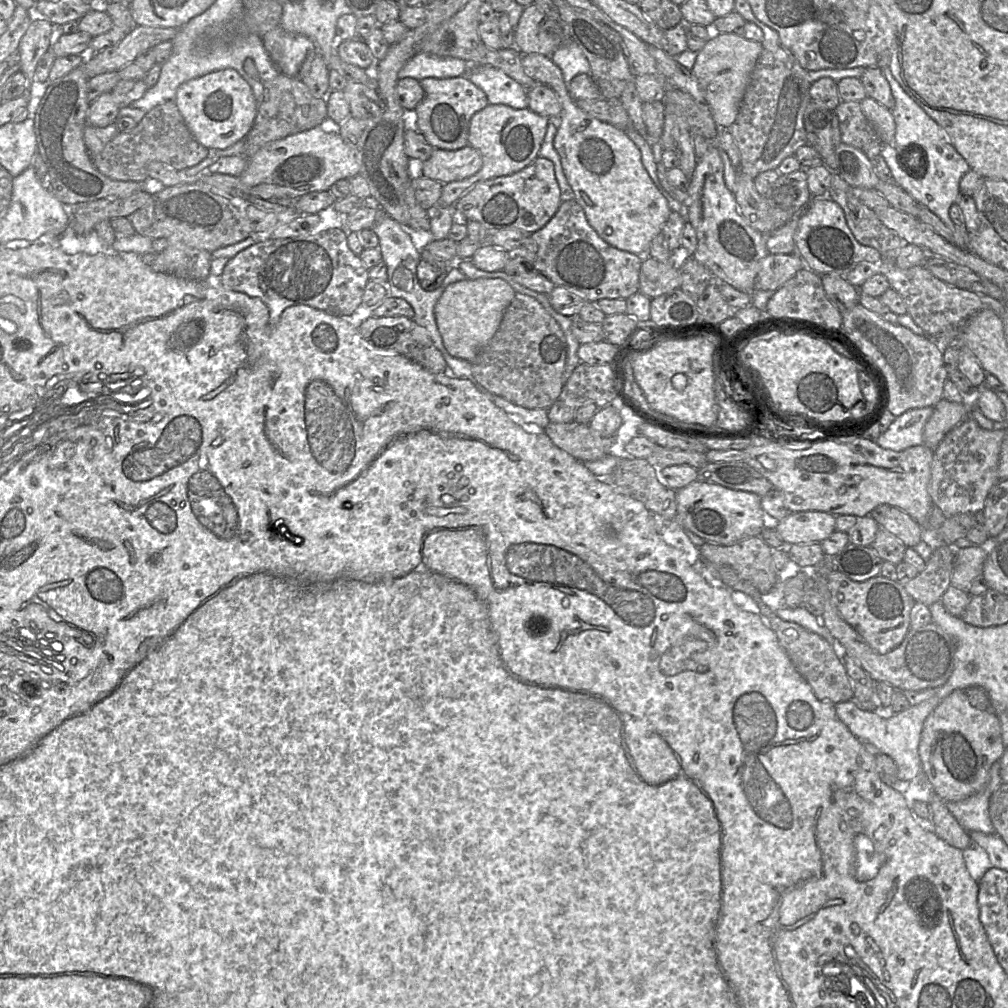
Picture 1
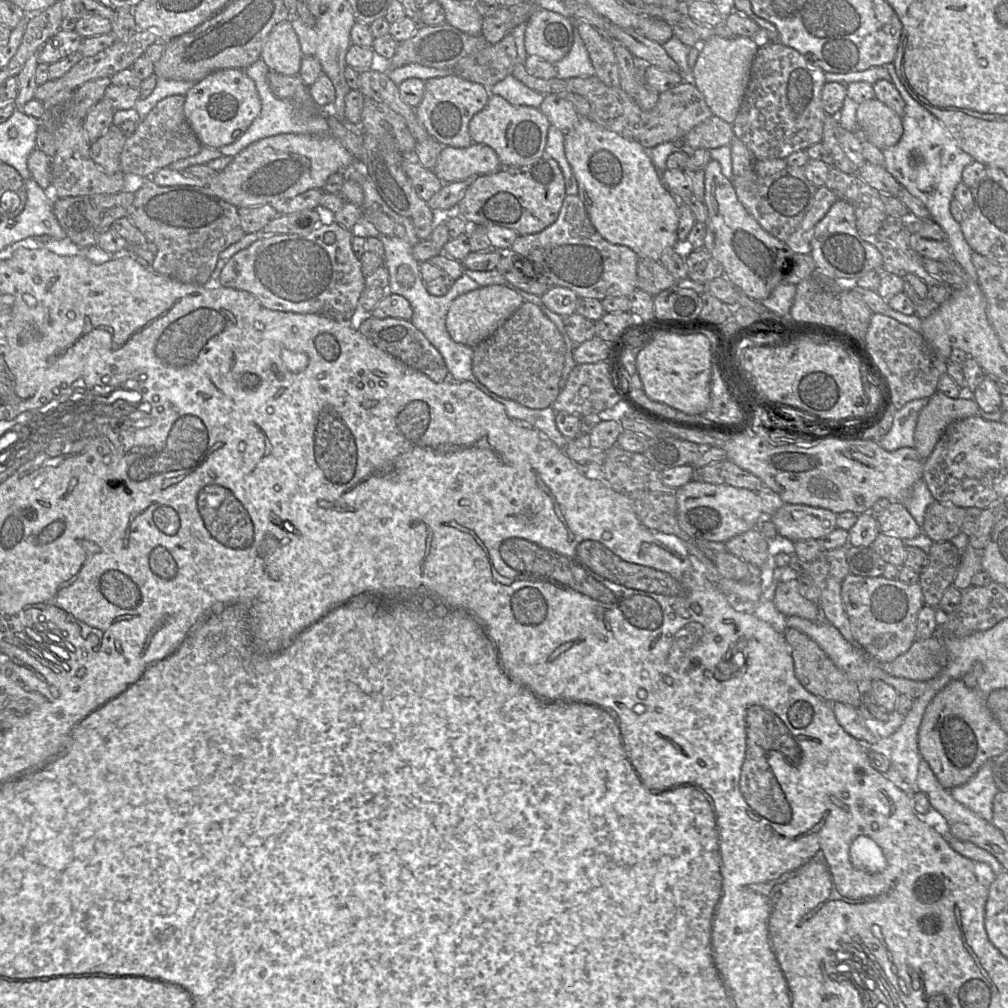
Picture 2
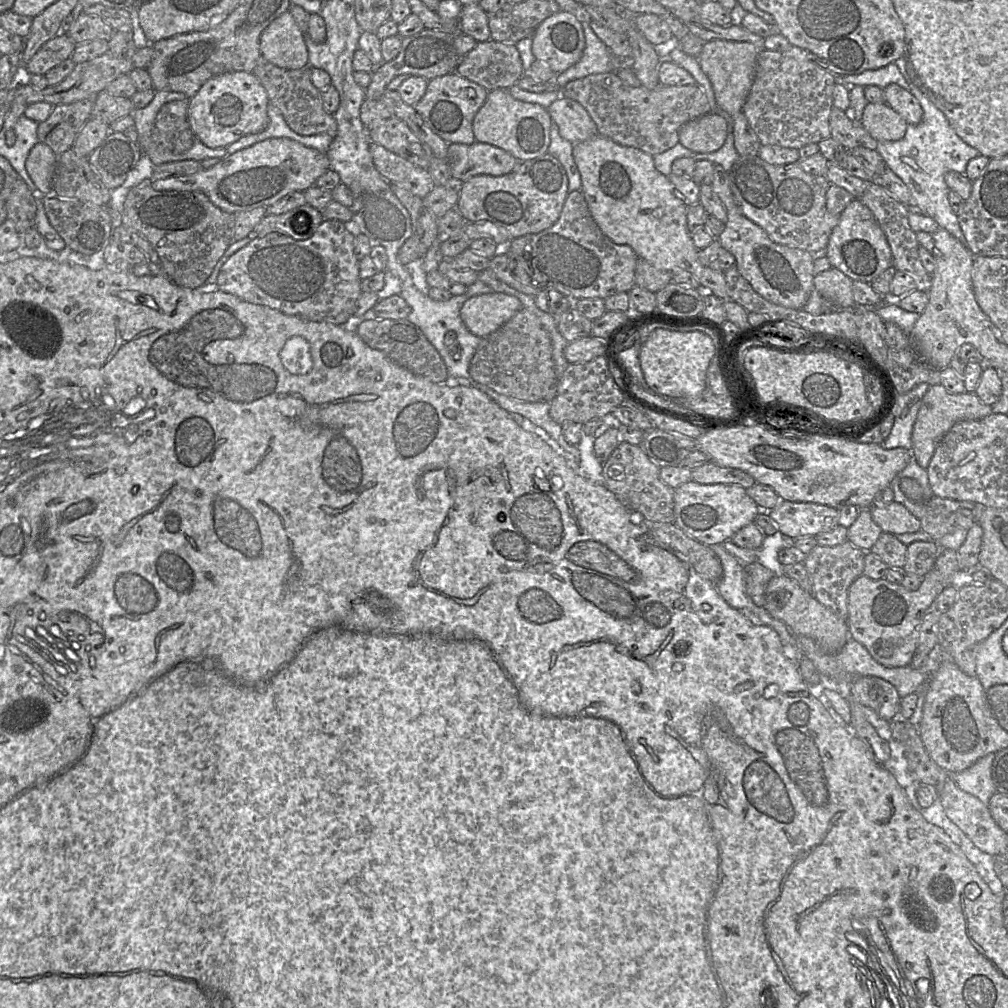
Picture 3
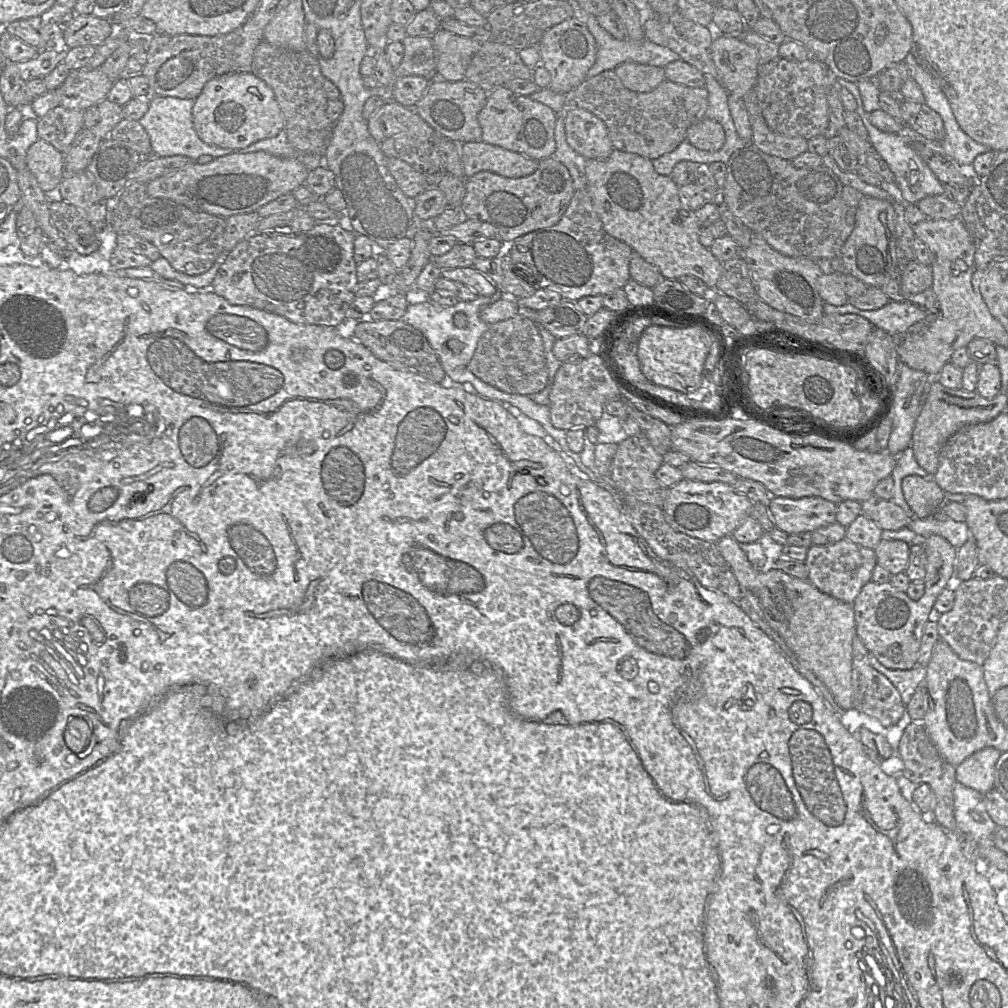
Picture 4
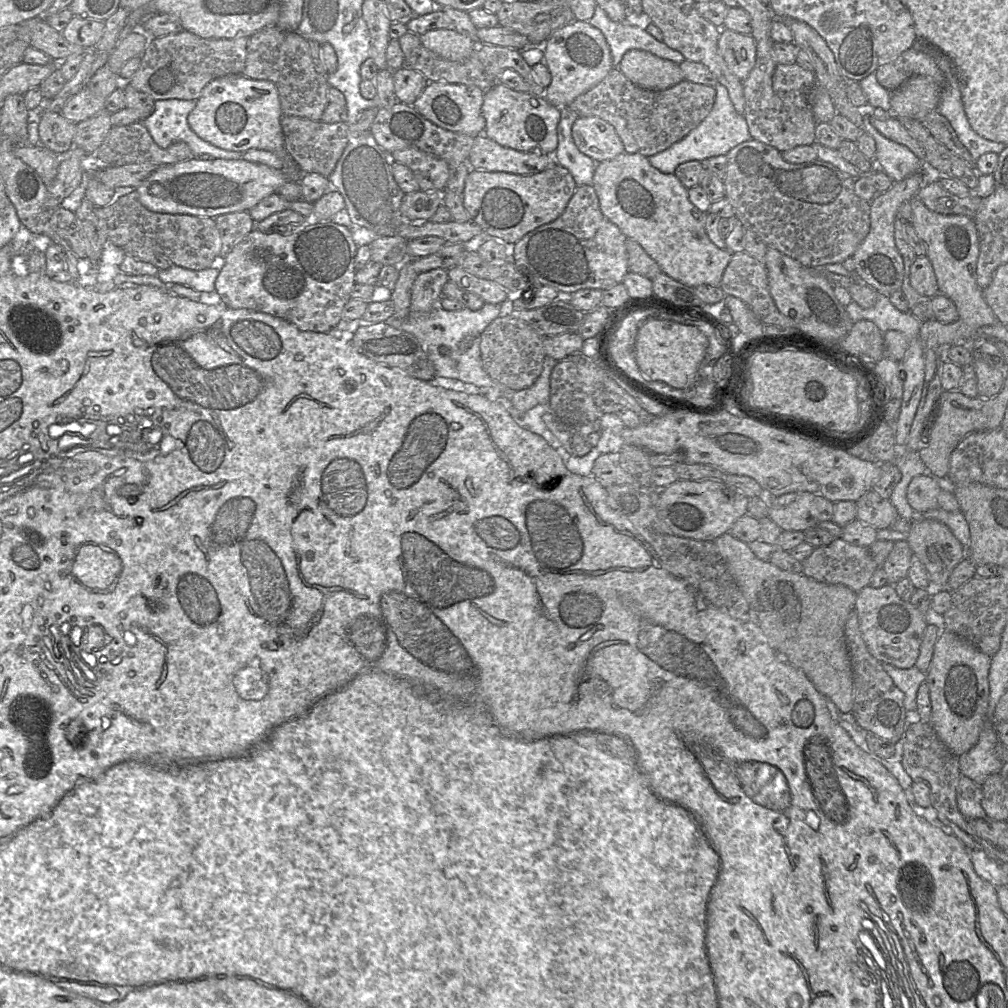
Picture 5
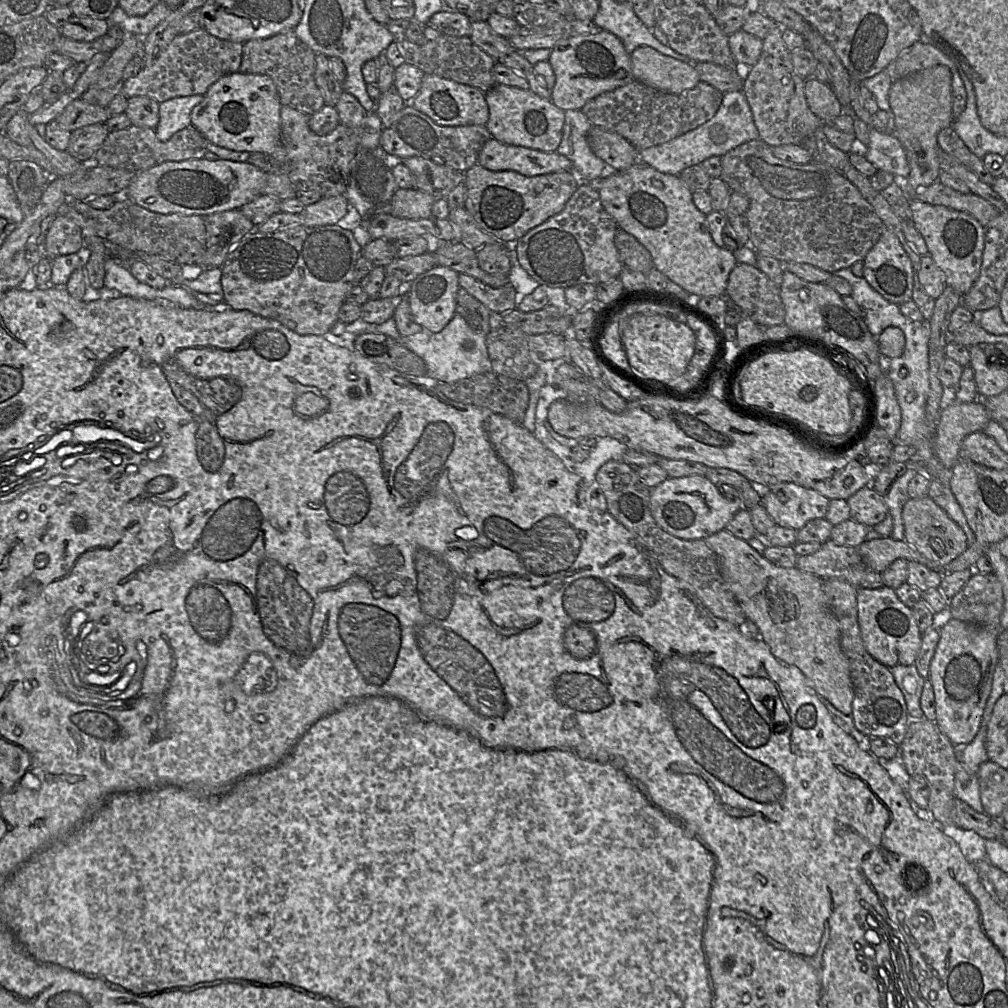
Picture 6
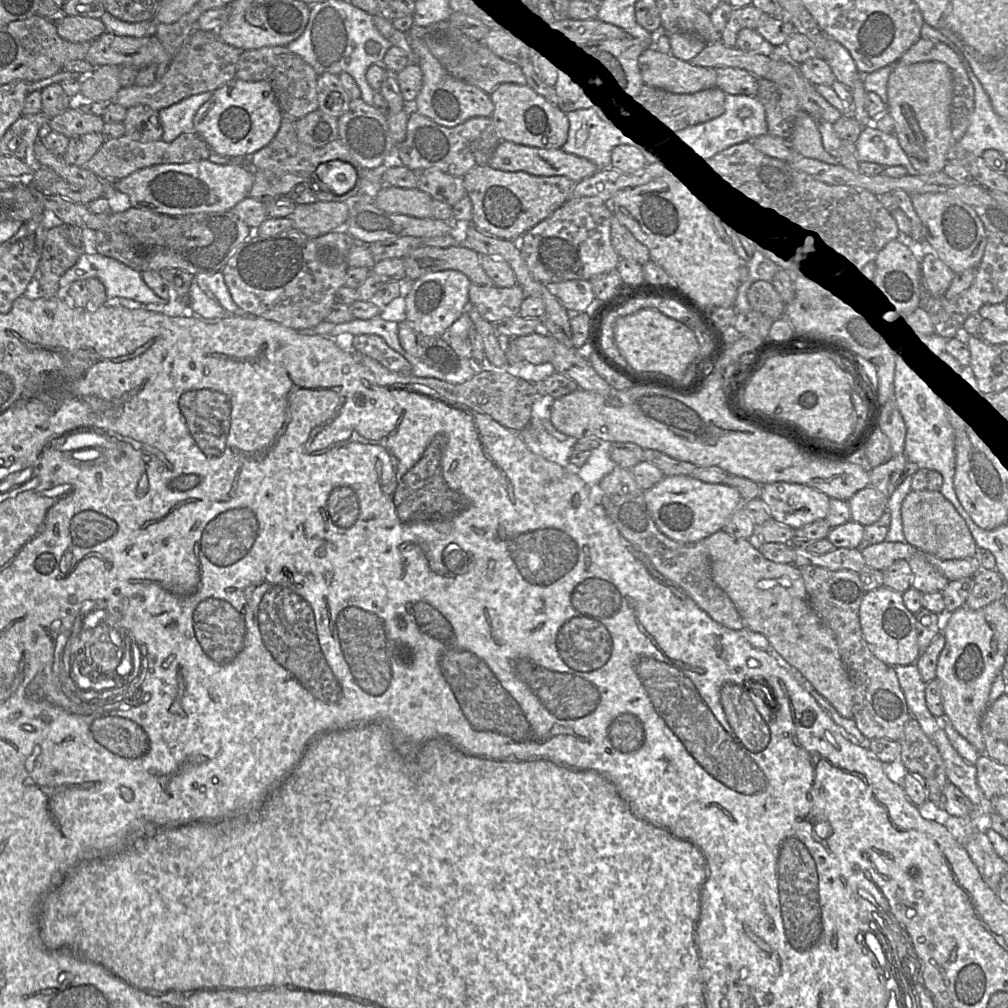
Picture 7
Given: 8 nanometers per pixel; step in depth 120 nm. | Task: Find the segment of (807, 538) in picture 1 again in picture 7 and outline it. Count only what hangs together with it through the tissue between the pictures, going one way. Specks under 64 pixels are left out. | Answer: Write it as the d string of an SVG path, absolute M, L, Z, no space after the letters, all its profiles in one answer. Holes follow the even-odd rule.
M787 482L760 486L770 517L792 529L825 520L828 514L830 498L814 488Z

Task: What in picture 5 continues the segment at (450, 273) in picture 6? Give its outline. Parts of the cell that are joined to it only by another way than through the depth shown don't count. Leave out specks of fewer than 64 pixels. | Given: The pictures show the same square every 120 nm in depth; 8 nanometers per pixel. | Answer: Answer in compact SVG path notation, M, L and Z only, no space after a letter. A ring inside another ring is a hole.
M442 268L418 274L412 287L411 313L427 314L436 308L448 280L447 270Z

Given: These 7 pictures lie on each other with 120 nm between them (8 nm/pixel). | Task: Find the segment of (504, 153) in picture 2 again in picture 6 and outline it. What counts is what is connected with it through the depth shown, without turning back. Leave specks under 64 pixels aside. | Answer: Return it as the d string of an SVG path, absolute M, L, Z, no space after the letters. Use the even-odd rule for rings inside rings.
M496 84L485 93L489 109L486 124L491 138L504 144L523 146L543 152L555 152L562 139L564 112L551 100L541 98L530 89Z

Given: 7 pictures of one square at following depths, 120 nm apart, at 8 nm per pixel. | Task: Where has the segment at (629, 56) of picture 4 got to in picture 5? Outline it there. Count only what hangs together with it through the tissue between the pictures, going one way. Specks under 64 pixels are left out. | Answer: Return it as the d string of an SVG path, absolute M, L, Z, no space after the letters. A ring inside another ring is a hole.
M596 5L595 11L588 23L599 29L609 46L612 65L617 68L622 57L632 49L644 50L660 58L682 63L685 57L677 50L671 49L664 42L656 40L645 29L643 23L614 22L605 11Z

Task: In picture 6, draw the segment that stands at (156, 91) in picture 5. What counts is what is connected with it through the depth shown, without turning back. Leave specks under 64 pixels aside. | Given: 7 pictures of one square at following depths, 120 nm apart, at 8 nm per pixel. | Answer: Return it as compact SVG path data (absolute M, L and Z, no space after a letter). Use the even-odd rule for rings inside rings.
M203 28L179 34L153 64L144 64L139 73L123 81L118 90L127 98L147 96L158 103L176 97L205 95L217 80L238 72L242 52L243 43L220 39Z

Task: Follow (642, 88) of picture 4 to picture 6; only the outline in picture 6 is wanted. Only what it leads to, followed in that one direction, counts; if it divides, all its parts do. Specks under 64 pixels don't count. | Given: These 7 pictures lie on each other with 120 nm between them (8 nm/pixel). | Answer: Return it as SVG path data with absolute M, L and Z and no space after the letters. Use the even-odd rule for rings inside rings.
M649 46L634 49L630 61L634 80L662 92L679 94L700 82L694 63L678 61Z

